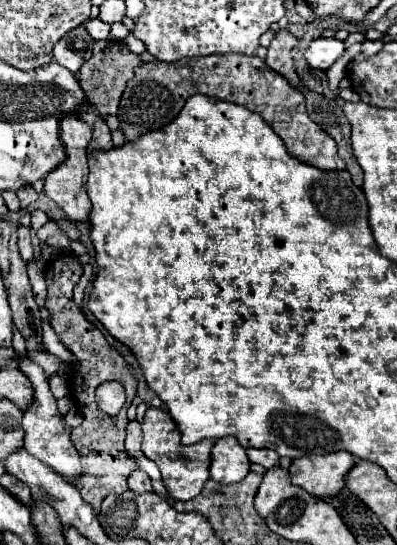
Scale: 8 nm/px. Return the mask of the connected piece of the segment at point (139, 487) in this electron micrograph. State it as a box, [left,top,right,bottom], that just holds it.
[128,469,152,493]

